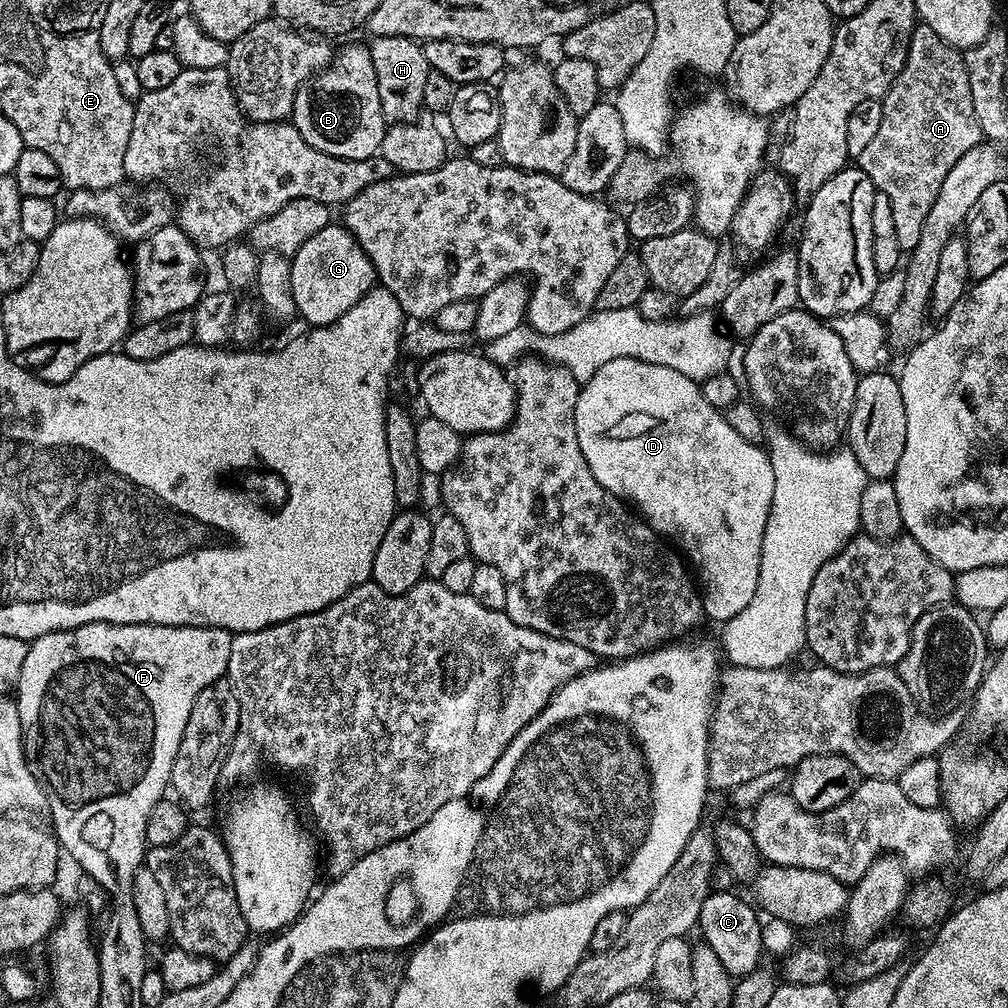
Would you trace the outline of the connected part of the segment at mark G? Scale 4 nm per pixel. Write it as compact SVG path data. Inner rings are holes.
M329 222L325 228L318 230L318 234L310 234L306 242L297 250L296 255L291 257L292 269L290 270L290 286L294 286L294 302L299 319L305 320L305 325L319 326L322 324L332 324L350 306L354 306L366 293L377 287L378 277L376 268L362 250L362 246L357 242L356 237L347 228L336 222Z

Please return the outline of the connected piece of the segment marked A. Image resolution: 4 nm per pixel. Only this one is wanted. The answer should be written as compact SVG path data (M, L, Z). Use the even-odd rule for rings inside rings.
M917 23L908 43L906 62L900 73L897 74L896 81L884 93L882 101L882 122L879 123L879 129L876 131L874 138L867 143L866 148L858 157L858 167L867 174L877 192L886 194L886 198L890 198L890 210L894 210L894 231L898 234L898 246L902 250L911 250L914 246L918 246L918 238L922 238L922 226L926 223L926 214L930 214L930 206L934 206L934 198L938 198L938 190L942 190L942 182L946 178L946 174L950 174L954 162L958 162L958 158L962 158L962 154L966 154L966 150L970 150L974 145L981 143L982 140L978 118L974 114L974 94L970 94L970 78L966 74L964 52L959 48L950 47L945 40L938 38L938 34L934 34L934 30L930 30L928 24Z

